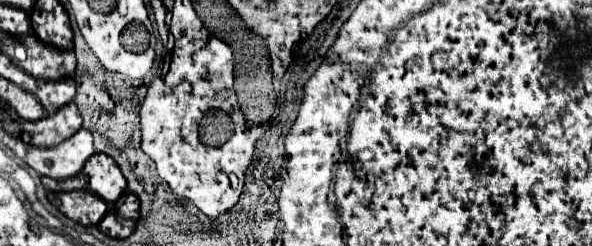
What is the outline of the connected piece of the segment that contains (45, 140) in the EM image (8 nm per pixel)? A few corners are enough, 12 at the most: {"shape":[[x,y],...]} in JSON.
{"shape":[[71,101],[23,131],[31,145],[53,147],[81,129]]}

